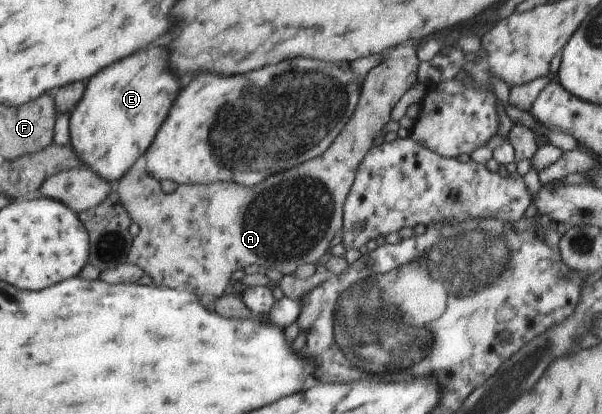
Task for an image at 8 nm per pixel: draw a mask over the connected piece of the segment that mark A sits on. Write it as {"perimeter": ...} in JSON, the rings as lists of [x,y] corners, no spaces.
{"perimeter":[[[395,46],[387,50],[383,62],[367,74],[362,83],[361,94],[353,114],[331,142],[329,148],[315,158],[289,168],[287,172],[275,174],[265,184],[257,188],[247,188],[239,184],[209,184],[209,186],[178,185],[173,194],[163,194],[161,183],[145,170],[145,158],[141,156],[133,166],[118,180],[117,190],[123,210],[138,224],[140,231],[134,237],[128,253],[127,264],[139,264],[151,278],[155,286],[185,286],[195,292],[203,304],[211,304],[217,296],[225,292],[233,272],[250,264],[275,269],[283,274],[280,288],[291,300],[301,299],[311,288],[301,284],[293,277],[293,272],[303,264],[315,264],[321,270],[321,258],[330,247],[333,237],[342,230],[342,208],[354,182],[357,168],[363,157],[373,147],[375,137],[379,135],[389,120],[391,110],[407,90],[418,83],[417,50],[413,46]]]}

